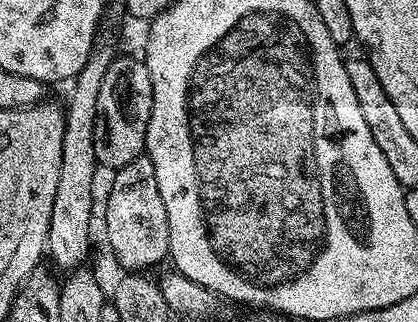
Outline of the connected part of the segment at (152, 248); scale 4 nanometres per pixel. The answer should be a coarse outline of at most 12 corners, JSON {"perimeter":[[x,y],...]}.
{"perimeter":[[147,154],[115,169],[104,236],[132,274],[169,259]]}

